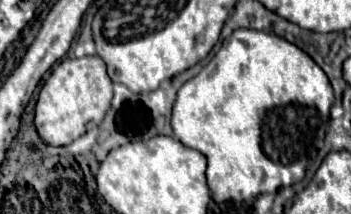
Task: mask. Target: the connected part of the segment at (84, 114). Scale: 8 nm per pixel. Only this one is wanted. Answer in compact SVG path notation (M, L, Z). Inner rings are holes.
M94 57L66 59L52 71L50 79L44 83L38 103L36 103L36 129L44 141L50 145L68 145L90 127L100 125L112 101L112 79L106 73L104 61Z

